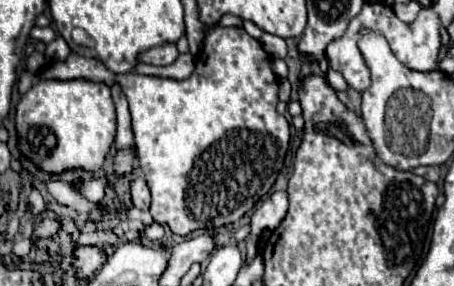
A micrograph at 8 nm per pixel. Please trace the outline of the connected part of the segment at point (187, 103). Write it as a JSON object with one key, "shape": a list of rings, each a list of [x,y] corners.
{"shape":[[[213,26],[211,30],[207,30],[207,38],[205,38],[205,48],[203,52],[197,56],[197,66],[195,66],[195,72],[187,78],[187,80],[171,80],[171,78],[157,78],[157,76],[143,76],[143,74],[137,74],[137,72],[127,72],[127,74],[113,74],[111,70],[105,68],[105,64],[95,56],[95,58],[83,58],[79,54],[69,54],[65,60],[59,60],[59,62],[51,62],[45,66],[41,78],[47,78],[47,80],[89,80],[89,82],[101,82],[101,84],[119,84],[123,94],[127,96],[127,102],[129,102],[129,112],[131,112],[131,128],[133,128],[133,134],[135,134],[135,148],[137,148],[137,160],[139,160],[139,172],[145,176],[145,182],[151,190],[151,216],[157,224],[163,224],[163,226],[169,226],[169,230],[177,236],[187,236],[189,232],[195,232],[195,230],[215,230],[215,228],[221,228],[221,226],[227,226],[227,224],[233,224],[237,220],[241,220],[257,202],[261,196],[265,196],[271,186],[275,184],[275,178],[279,174],[279,170],[283,168],[283,158],[287,154],[287,148],[289,148],[289,122],[277,114],[275,106],[279,102],[277,98],[277,92],[279,92],[279,86],[277,86],[277,76],[273,74],[271,70],[271,56],[263,50],[263,46],[253,40],[245,30],[239,30],[239,28],[219,28],[219,26]]]}

